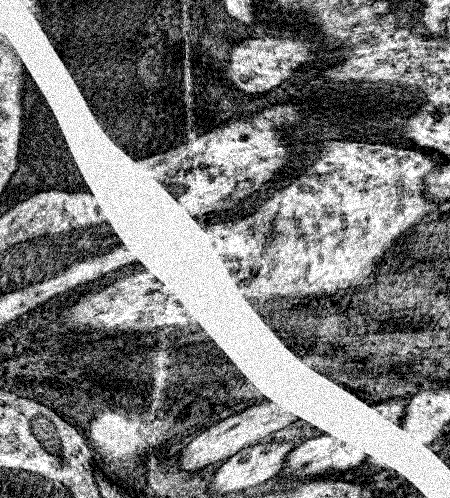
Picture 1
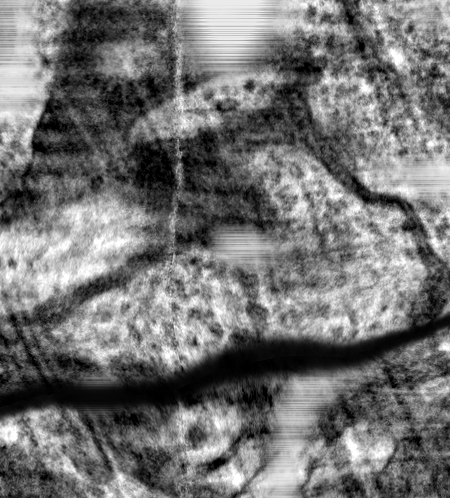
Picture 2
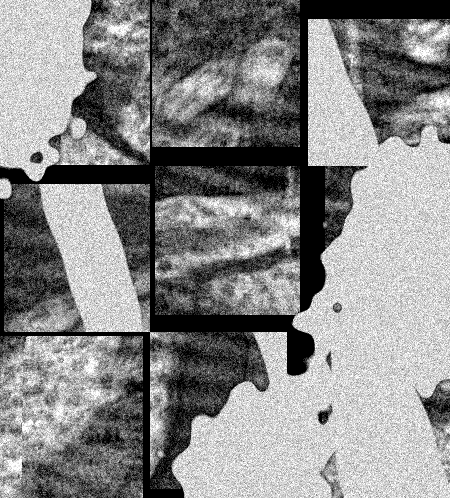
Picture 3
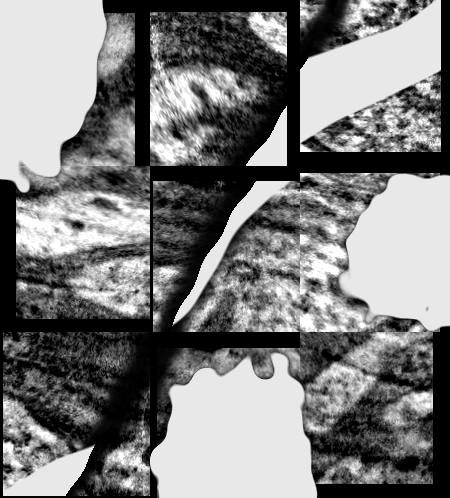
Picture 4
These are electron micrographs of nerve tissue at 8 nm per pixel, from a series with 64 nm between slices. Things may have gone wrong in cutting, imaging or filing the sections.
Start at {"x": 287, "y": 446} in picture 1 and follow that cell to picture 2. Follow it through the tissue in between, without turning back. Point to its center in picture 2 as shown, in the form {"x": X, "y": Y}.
{"x": 229, "y": 481}

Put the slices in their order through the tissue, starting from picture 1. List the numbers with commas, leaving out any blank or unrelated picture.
1, 3, 2, 4

